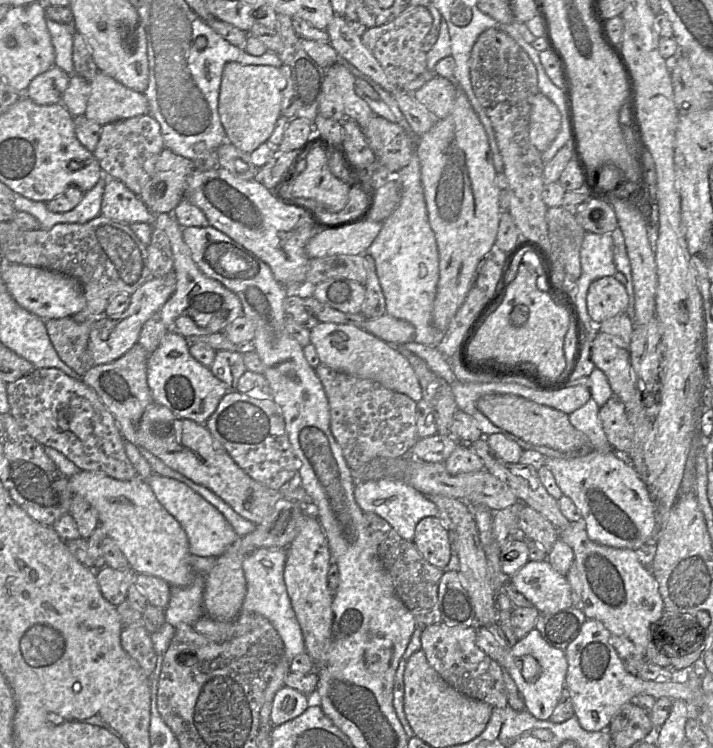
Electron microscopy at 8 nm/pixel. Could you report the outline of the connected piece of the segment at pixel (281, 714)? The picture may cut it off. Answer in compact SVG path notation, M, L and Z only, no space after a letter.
M288 686L279 689L274 697L270 715L274 727L303 714L308 705L308 696Z

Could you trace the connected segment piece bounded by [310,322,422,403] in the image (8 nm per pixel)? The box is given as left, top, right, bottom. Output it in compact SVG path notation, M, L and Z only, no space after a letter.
M319 322L313 329L310 330L310 343L316 348L320 364L337 372L373 380L389 390L408 396L416 403L422 399L422 389L415 371L409 364L406 357L397 350L397 346L390 345L365 330L352 325L324 322Z

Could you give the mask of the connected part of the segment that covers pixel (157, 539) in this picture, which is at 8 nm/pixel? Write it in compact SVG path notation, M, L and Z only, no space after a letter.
M82 470L68 477L68 483L74 495L84 497L96 508L99 525L119 546L136 573L159 577L172 587L185 587L193 581L187 534L158 501L147 480L140 477L119 480L102 472Z

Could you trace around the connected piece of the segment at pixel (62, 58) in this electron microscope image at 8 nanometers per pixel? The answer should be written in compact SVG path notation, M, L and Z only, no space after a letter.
M47 18L46 26L55 49L54 65L69 75L74 74L72 53L76 29L73 21L72 23L58 23Z

